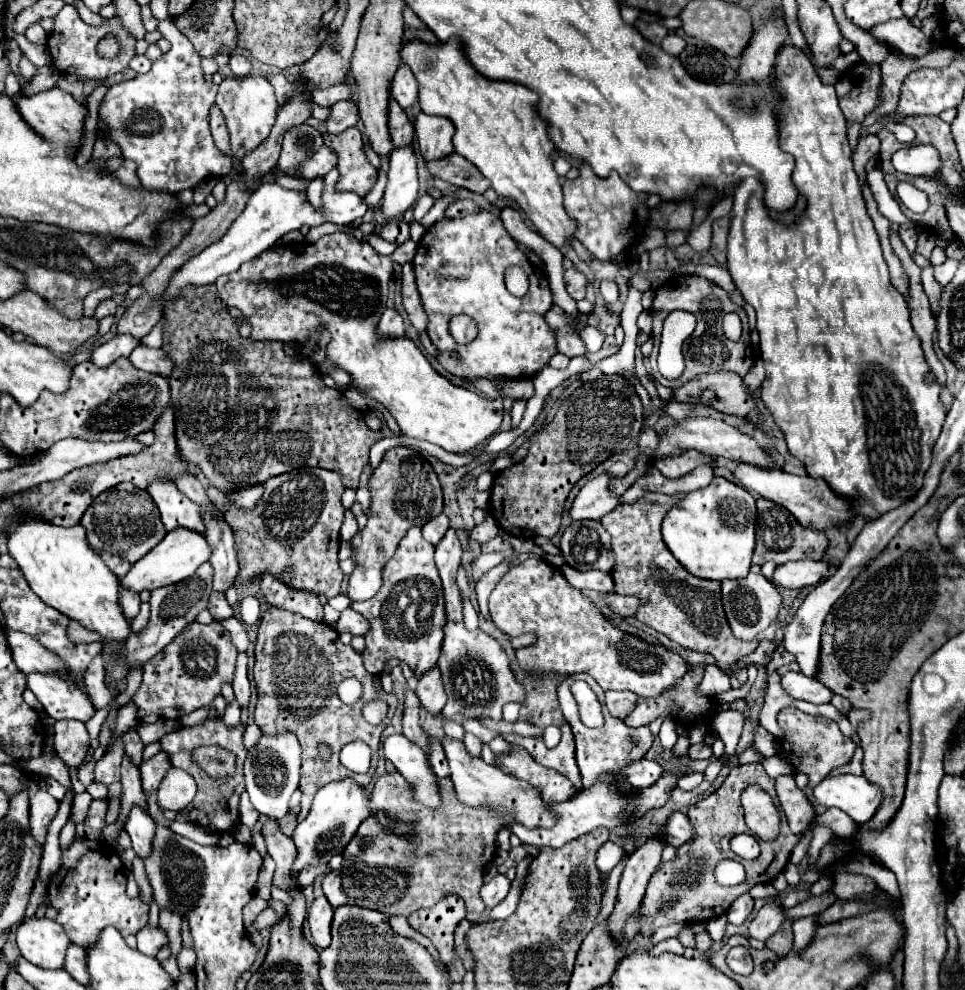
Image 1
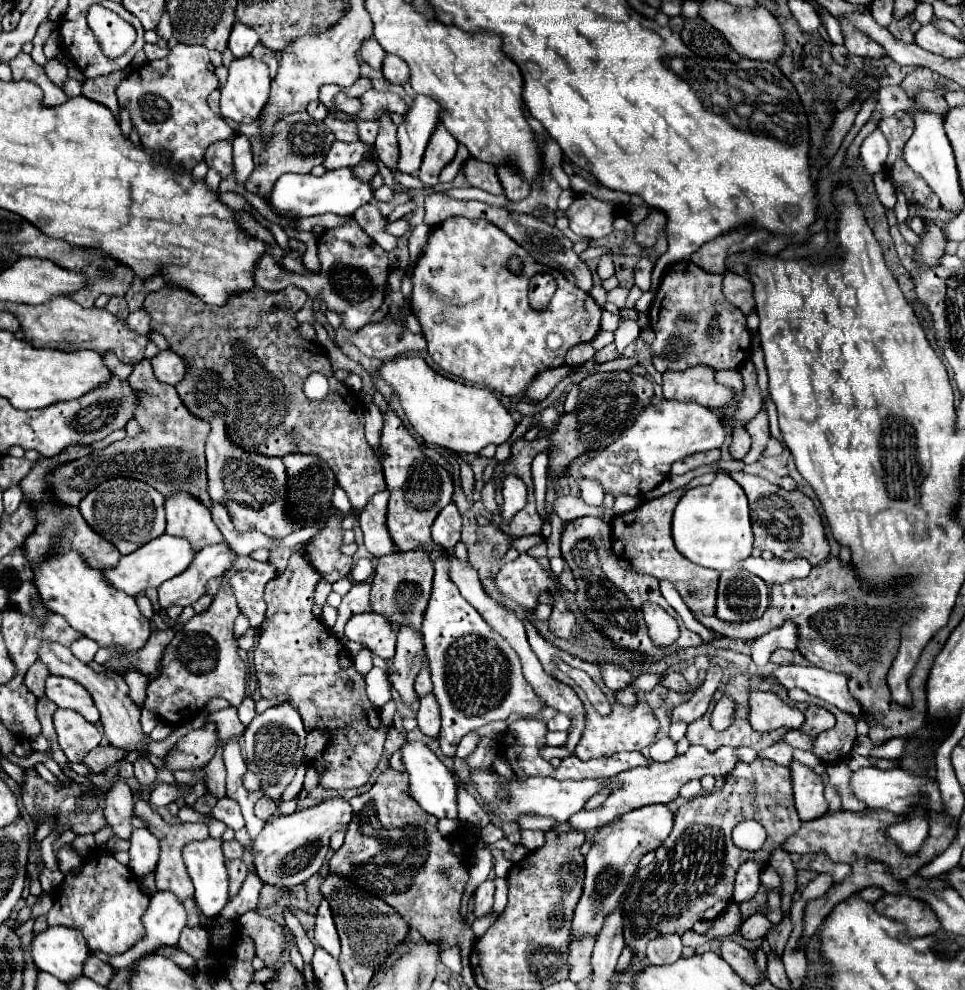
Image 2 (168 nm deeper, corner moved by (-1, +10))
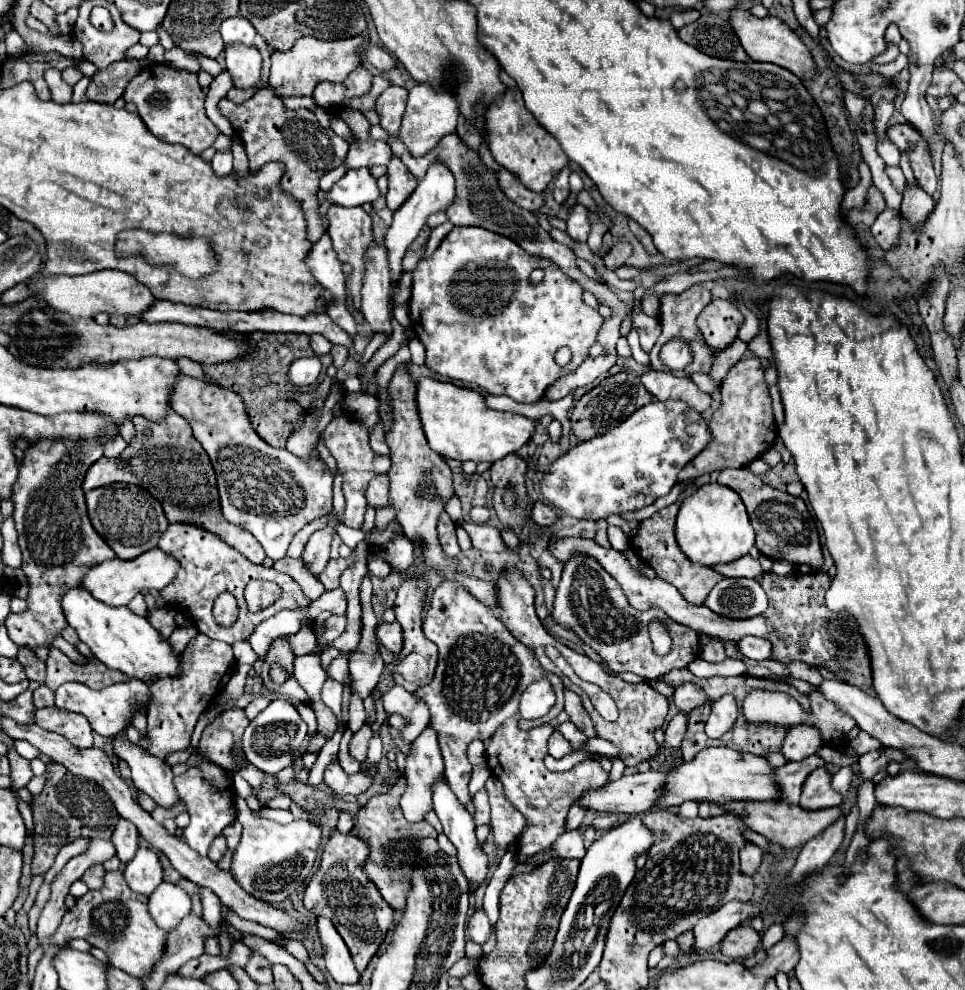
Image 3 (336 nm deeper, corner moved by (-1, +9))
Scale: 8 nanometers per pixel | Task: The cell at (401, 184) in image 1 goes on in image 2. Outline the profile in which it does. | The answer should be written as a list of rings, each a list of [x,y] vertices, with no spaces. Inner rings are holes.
[[[416,96],[410,110],[404,114],[404,122],[398,126],[400,162],[398,170],[414,174],[420,168],[424,150],[442,120],[442,106],[428,96]]]

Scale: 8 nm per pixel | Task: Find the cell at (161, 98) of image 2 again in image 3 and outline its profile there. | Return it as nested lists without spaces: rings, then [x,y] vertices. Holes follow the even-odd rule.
[[[156,63],[144,67],[136,79],[126,85],[124,101],[138,107],[138,115],[152,135],[166,143],[180,143],[194,155],[200,155],[204,149],[212,147],[220,129],[206,117],[204,99],[206,93],[198,83],[198,75],[186,69],[174,69],[166,63]]]

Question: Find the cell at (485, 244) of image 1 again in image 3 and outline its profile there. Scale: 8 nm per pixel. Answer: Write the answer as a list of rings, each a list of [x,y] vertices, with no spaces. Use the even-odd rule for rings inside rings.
[[[454,227],[432,257],[416,267],[408,307],[416,337],[426,347],[426,365],[432,371],[448,379],[472,381],[490,395],[506,395],[520,403],[542,399],[550,383],[574,371],[588,357],[588,347],[596,341],[604,323],[604,317],[582,301],[582,287],[568,279],[560,267],[548,259],[530,257],[508,237],[480,227]],[[536,267],[544,269],[546,275],[540,285],[532,287],[530,273]],[[560,347],[570,347],[572,351],[572,359],[564,367],[554,361],[554,353]]]

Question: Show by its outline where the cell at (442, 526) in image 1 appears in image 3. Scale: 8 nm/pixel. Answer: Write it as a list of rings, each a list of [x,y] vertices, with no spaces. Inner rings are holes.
[[[442,513],[440,521],[438,521],[438,539],[440,539],[440,545],[446,555],[454,557],[460,553],[460,547],[456,541],[456,525],[448,513]]]

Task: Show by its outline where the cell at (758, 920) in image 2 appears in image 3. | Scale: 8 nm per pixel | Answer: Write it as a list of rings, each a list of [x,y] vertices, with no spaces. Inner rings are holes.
[[[740,925],[732,929],[722,941],[722,953],[728,957],[748,957],[760,947],[760,935],[752,925]]]

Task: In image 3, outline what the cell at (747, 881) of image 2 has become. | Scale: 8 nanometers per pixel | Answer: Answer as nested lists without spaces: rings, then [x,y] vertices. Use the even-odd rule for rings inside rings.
[[[748,842],[748,845],[740,853],[740,869],[744,871],[744,875],[752,877],[754,871],[758,869],[760,861],[762,861],[762,851],[754,843]]]

